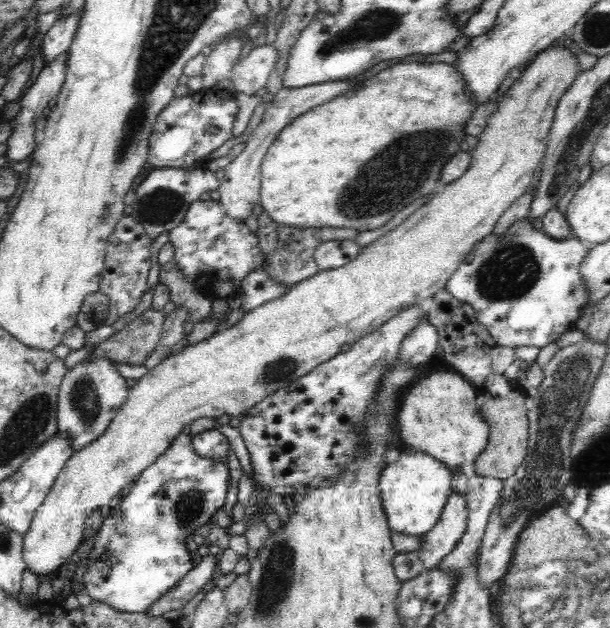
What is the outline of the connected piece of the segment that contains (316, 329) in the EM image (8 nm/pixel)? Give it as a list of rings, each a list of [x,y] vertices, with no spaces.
[[[565,37],[559,38],[545,50],[537,52],[521,70],[513,85],[497,98],[496,110],[489,116],[483,132],[477,136],[475,150],[469,152],[471,162],[468,169],[457,180],[437,188],[433,197],[421,204],[399,226],[361,248],[359,256],[345,266],[318,271],[315,276],[295,283],[281,296],[245,313],[233,326],[197,344],[187,345],[137,379],[128,389],[125,402],[107,430],[70,456],[46,499],[35,510],[29,530],[24,534],[23,558],[26,567],[37,577],[53,576],[55,570],[78,549],[86,518],[101,506],[108,505],[125,486],[131,486],[143,470],[171,446],[187,424],[191,425],[199,418],[215,421],[241,418],[276,390],[295,382],[341,353],[341,346],[353,344],[375,332],[388,320],[412,306],[428,304],[436,292],[445,288],[449,277],[461,266],[463,259],[479,241],[491,234],[501,214],[528,191],[531,180],[535,178],[535,169],[544,158],[548,134],[559,102],[579,74],[578,56],[571,51],[571,44],[565,45],[564,41]]]

